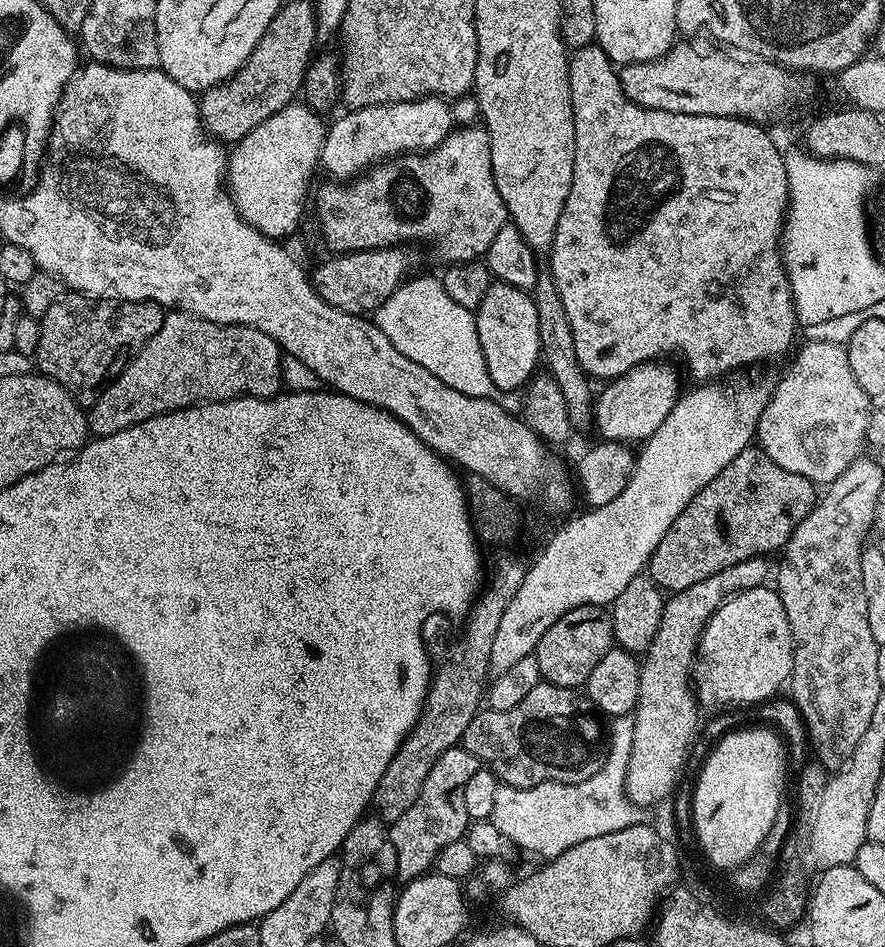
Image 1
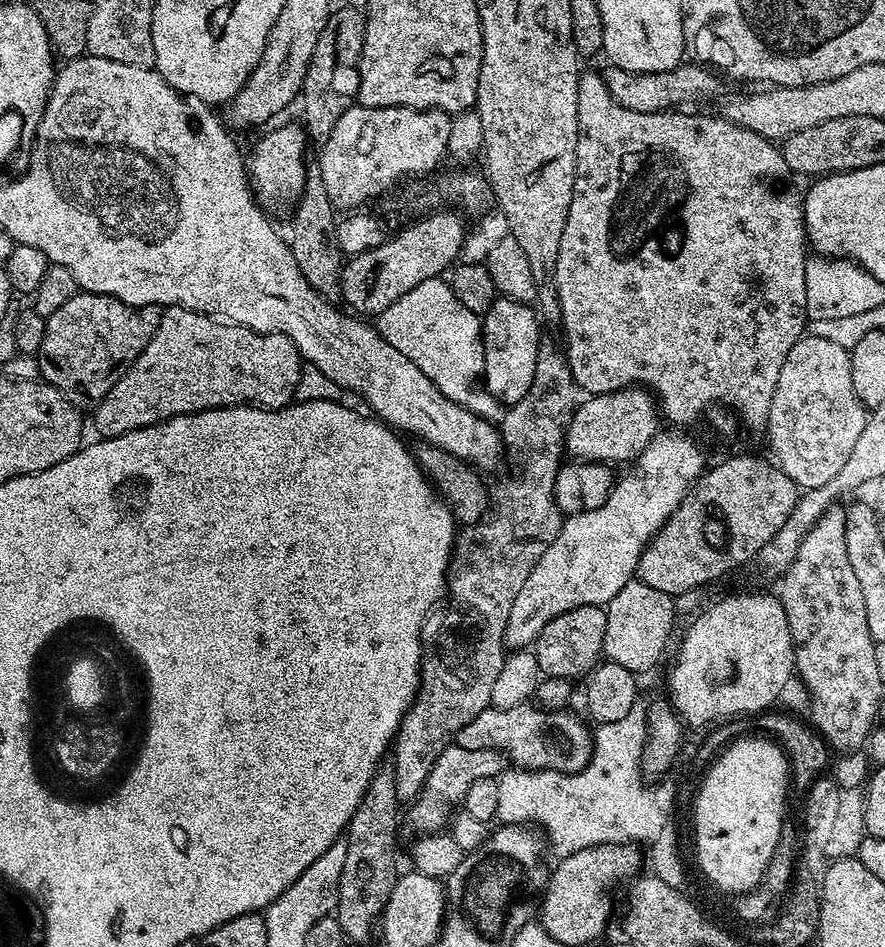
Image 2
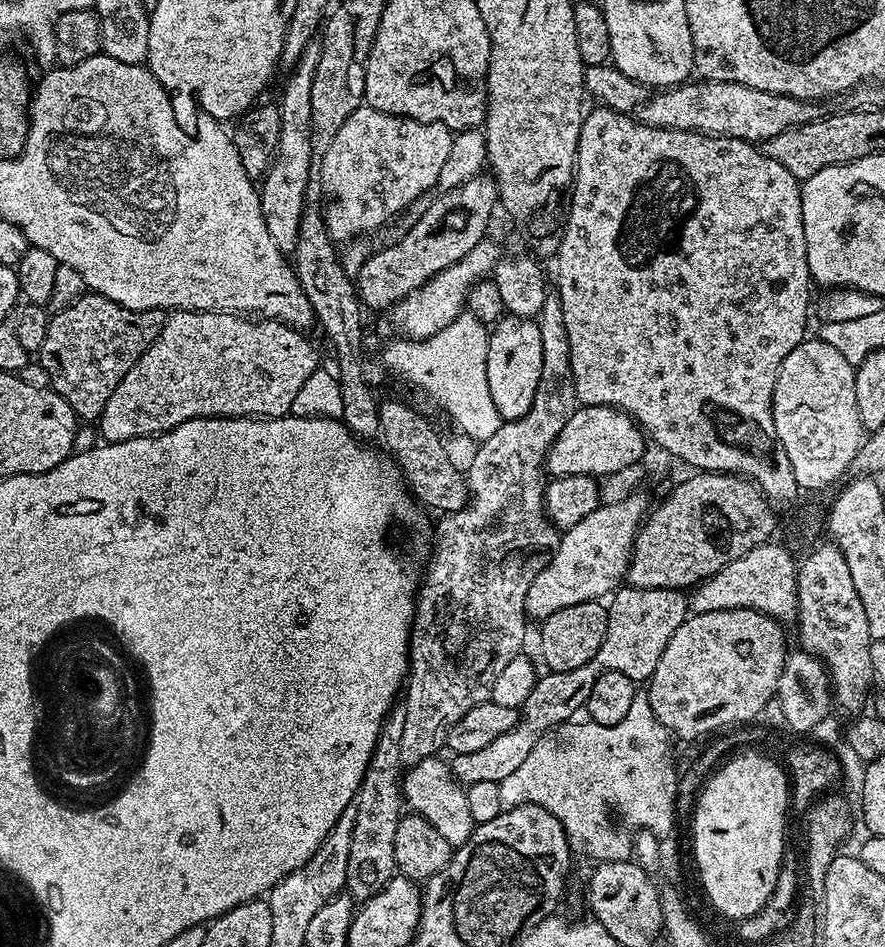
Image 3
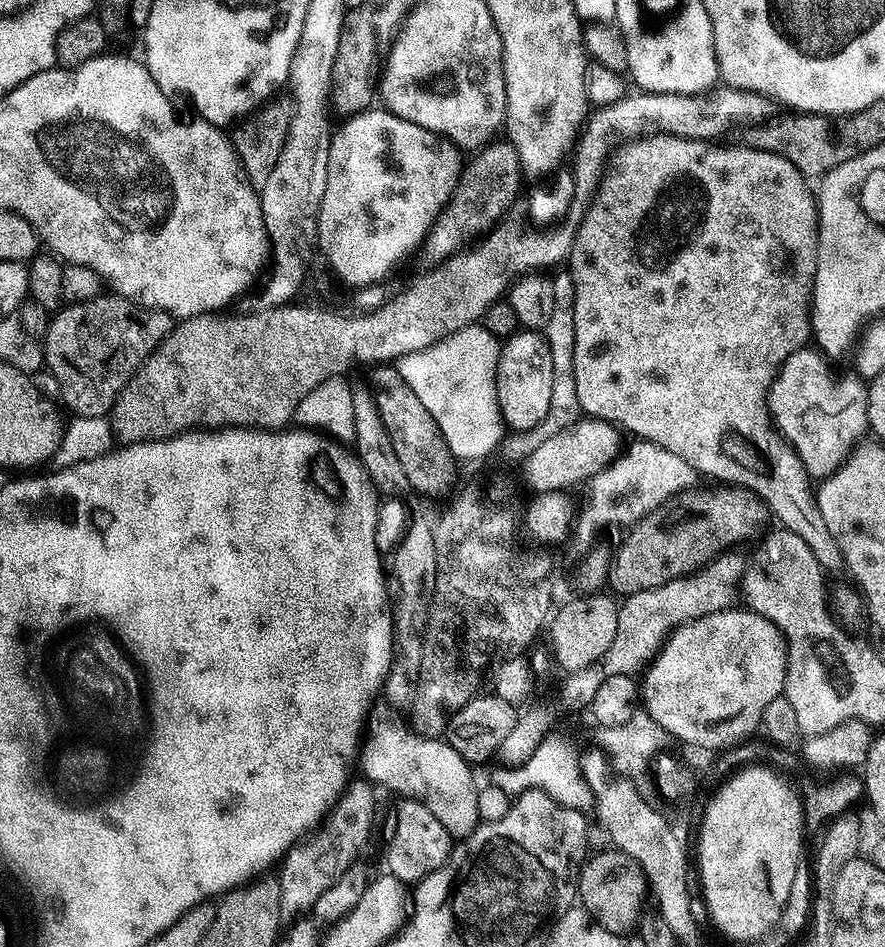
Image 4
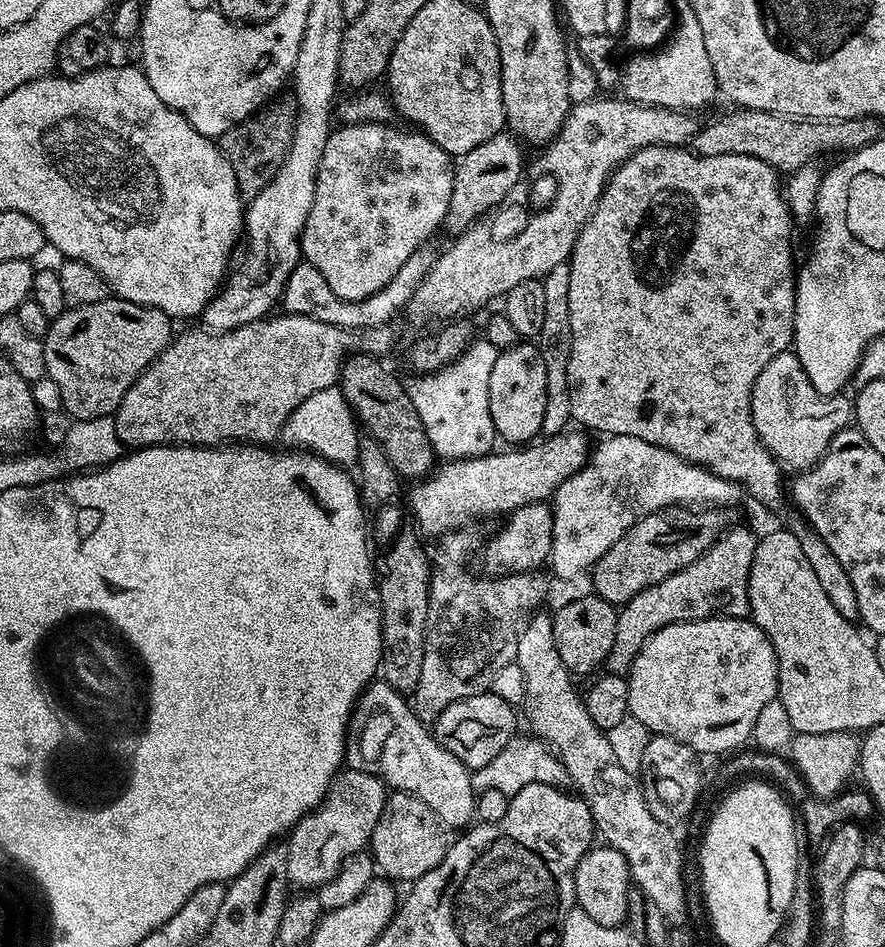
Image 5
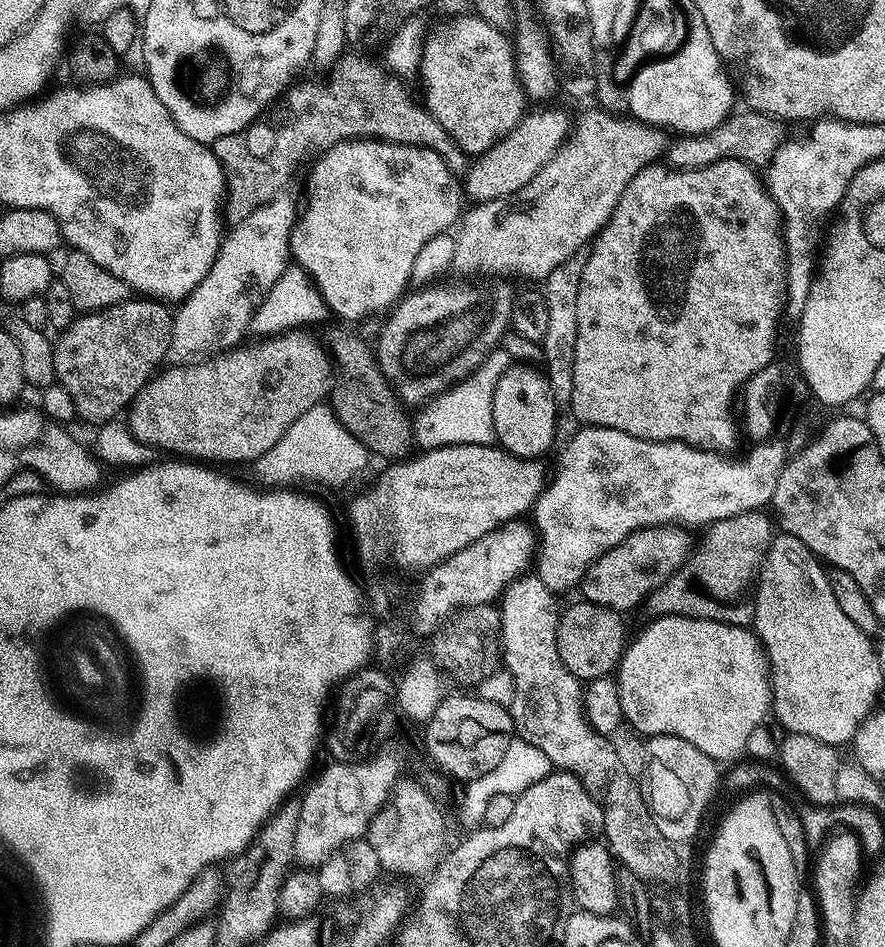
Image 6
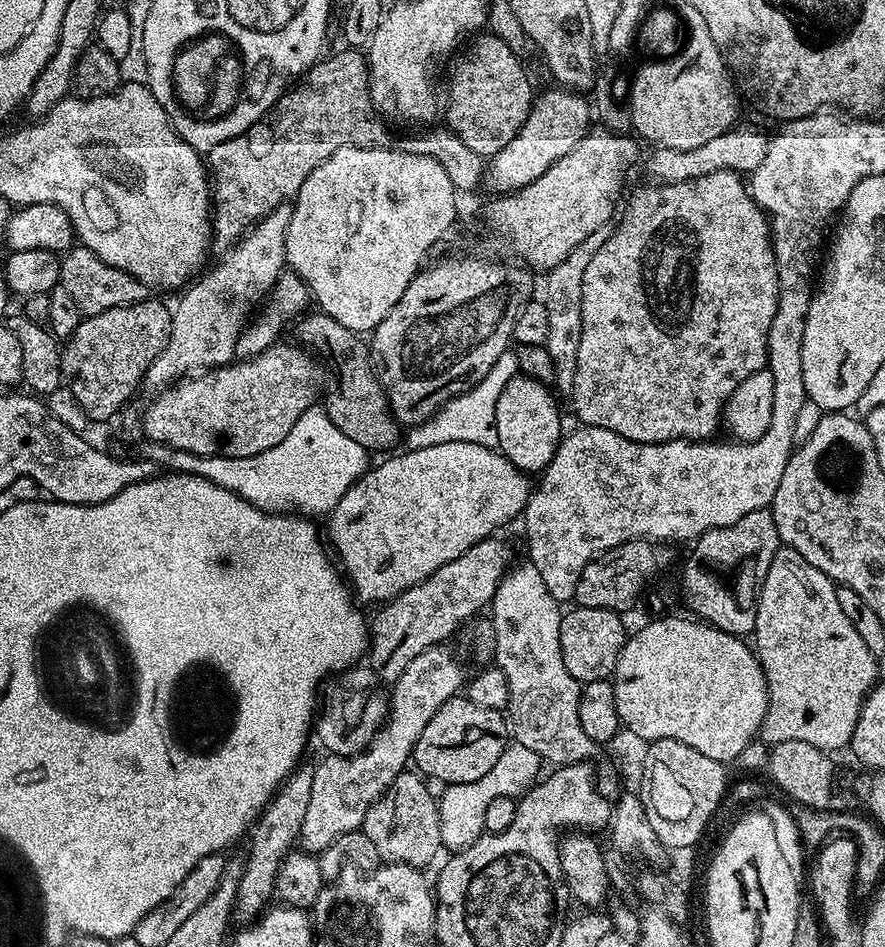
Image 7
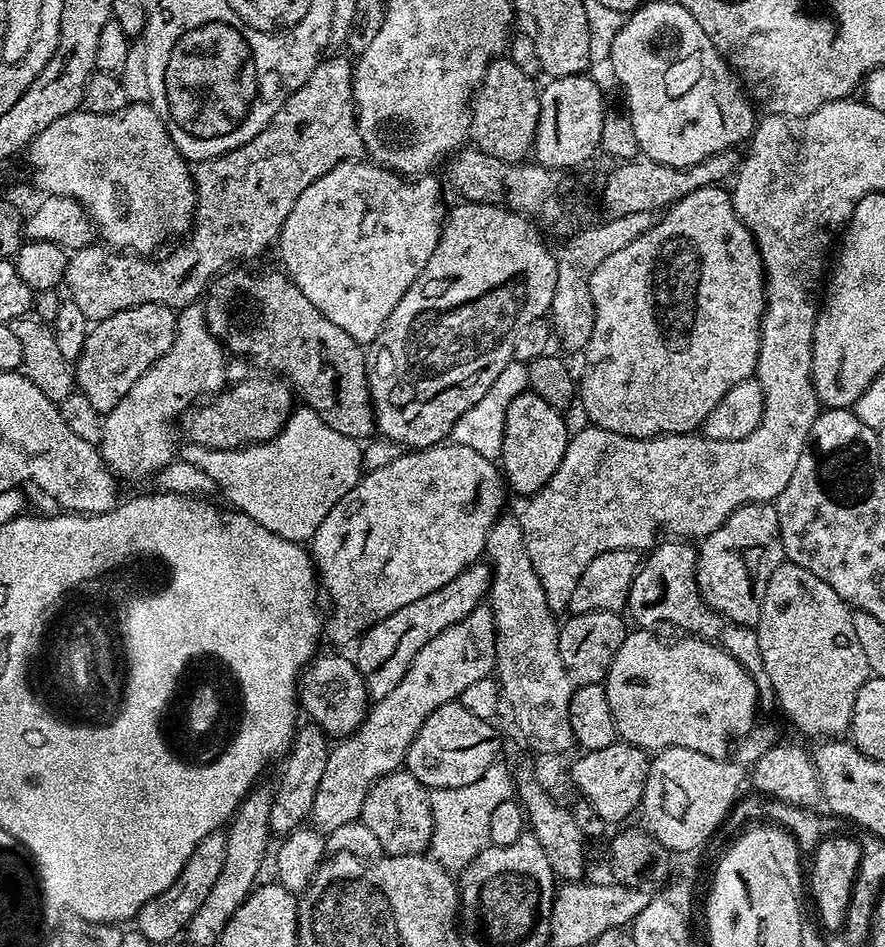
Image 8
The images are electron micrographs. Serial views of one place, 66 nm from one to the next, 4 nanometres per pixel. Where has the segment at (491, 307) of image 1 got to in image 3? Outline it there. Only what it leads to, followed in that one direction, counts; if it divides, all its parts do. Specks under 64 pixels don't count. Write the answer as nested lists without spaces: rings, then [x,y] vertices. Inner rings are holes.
[[[501,316],[491,325],[486,354],[486,382],[490,382],[490,398],[494,398],[494,406],[501,421],[517,420],[522,418],[522,414],[526,414],[526,410],[530,410],[534,394],[538,390],[538,378],[542,378],[542,334],[539,323],[535,319],[523,316]]]

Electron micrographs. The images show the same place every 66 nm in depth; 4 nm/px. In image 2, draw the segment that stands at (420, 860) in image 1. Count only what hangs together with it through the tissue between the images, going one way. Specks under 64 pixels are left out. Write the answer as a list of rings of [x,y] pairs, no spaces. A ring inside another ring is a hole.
[[[455,742],[449,744],[442,754],[438,754],[438,762],[434,762],[419,796],[407,805],[406,828],[408,824],[409,830],[415,834],[444,832],[453,818],[454,809],[463,801],[466,790],[470,790],[473,782],[487,776],[499,777],[505,768],[506,757],[498,748],[466,750],[466,746],[458,746]]]

